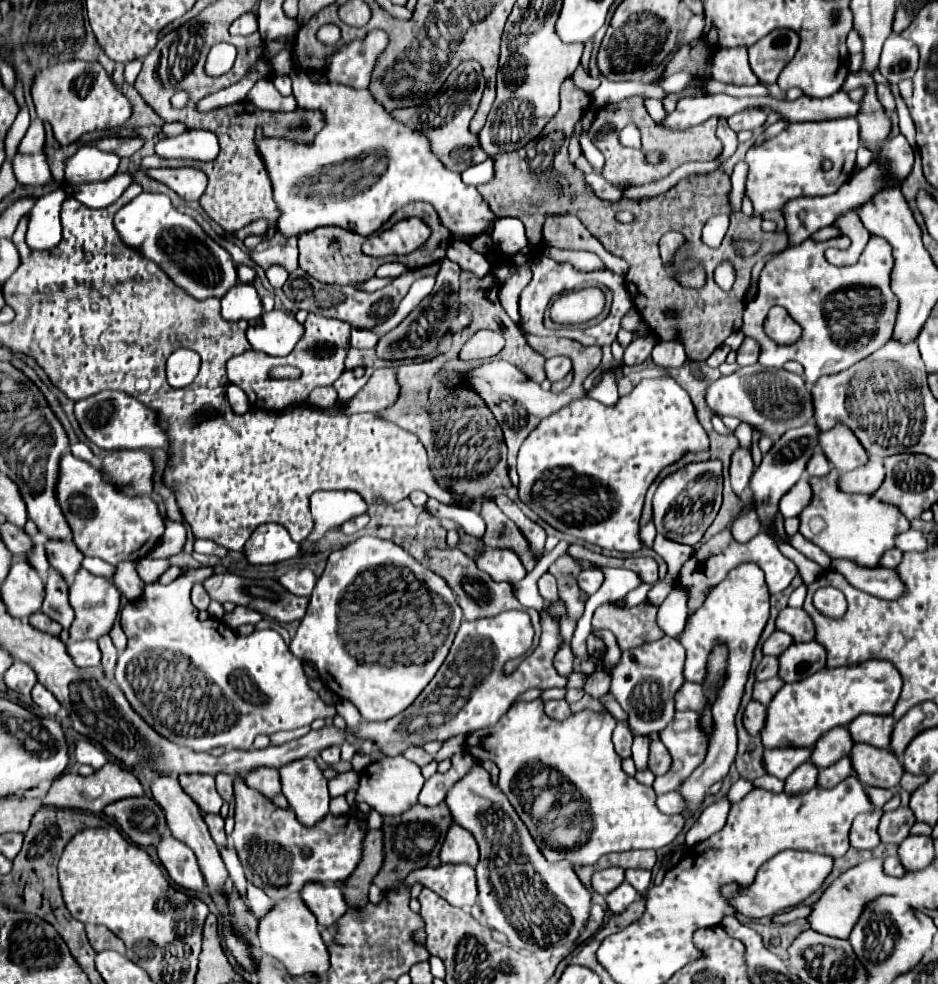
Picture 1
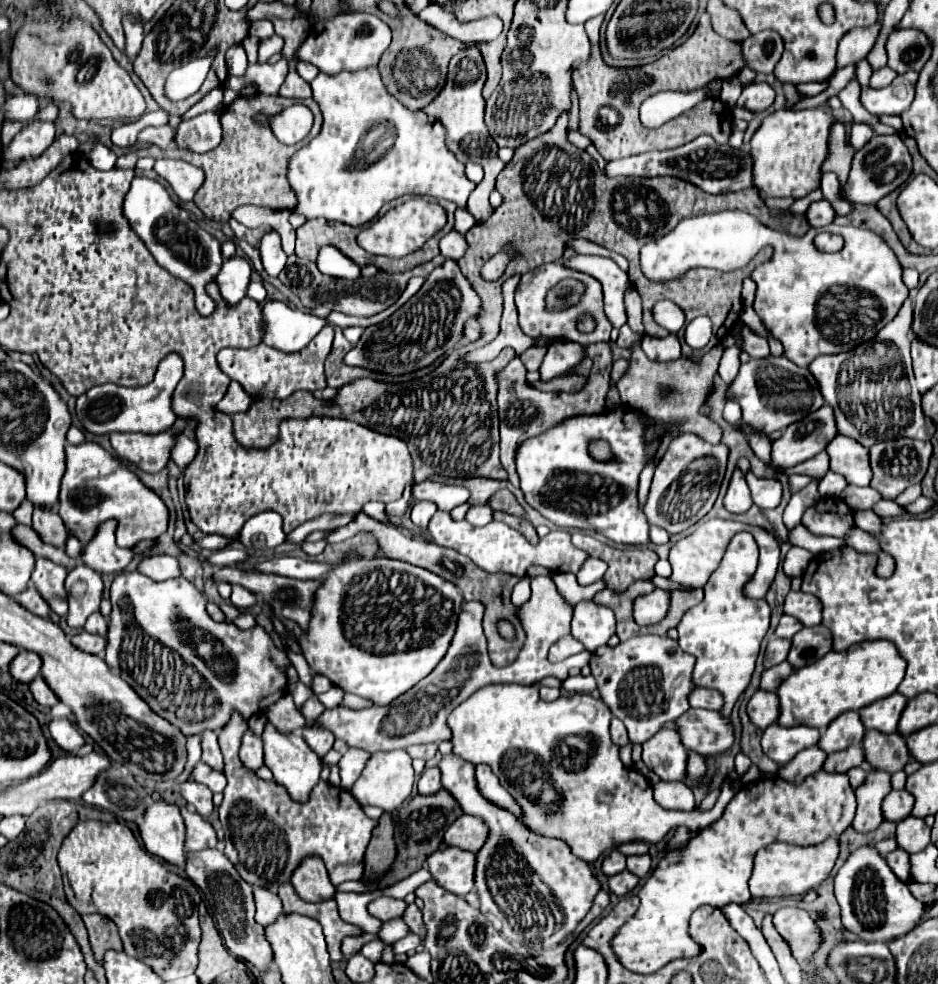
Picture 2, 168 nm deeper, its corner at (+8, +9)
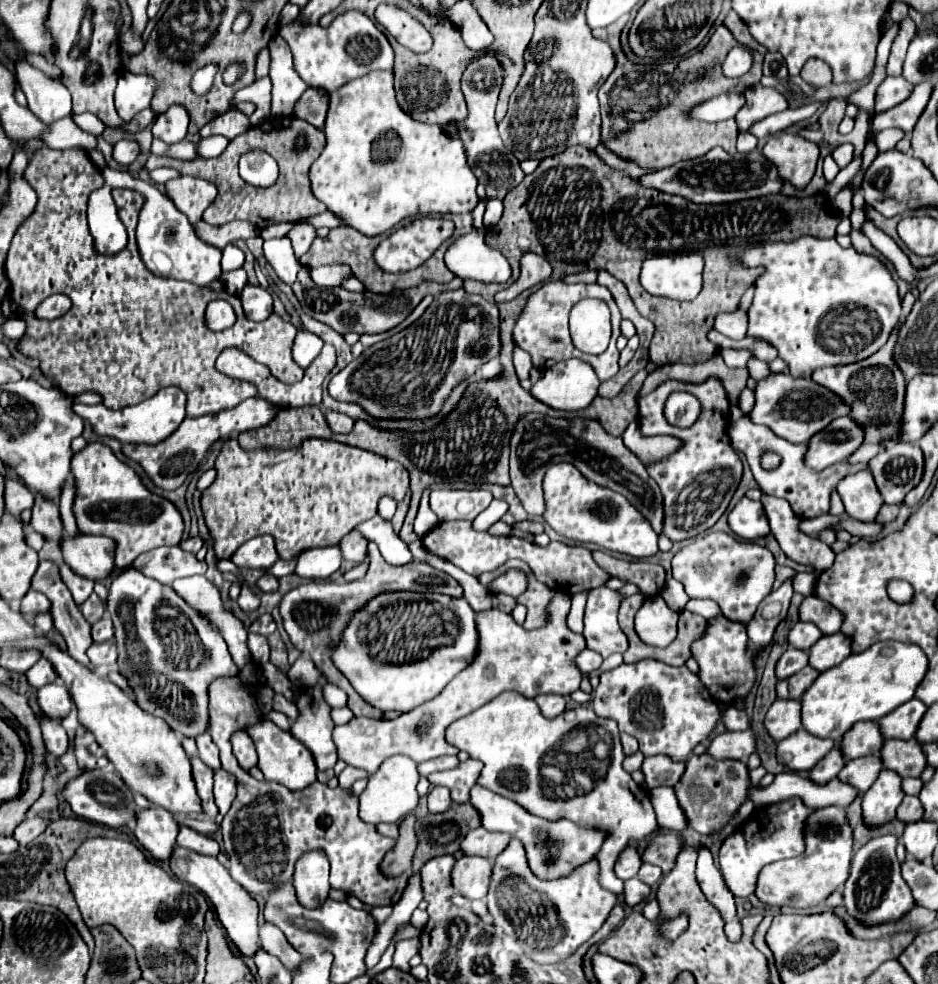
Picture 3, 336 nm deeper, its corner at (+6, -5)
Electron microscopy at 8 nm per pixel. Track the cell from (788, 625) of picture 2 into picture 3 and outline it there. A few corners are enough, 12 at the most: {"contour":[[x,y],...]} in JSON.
{"contour":[[796,623],[788,643],[808,651],[820,637],[814,623]]}

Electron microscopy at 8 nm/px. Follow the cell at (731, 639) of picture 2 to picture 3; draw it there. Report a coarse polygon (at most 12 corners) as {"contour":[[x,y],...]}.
{"contour":[[710,619],[692,643],[700,679],[732,705],[756,679],[746,627]]}

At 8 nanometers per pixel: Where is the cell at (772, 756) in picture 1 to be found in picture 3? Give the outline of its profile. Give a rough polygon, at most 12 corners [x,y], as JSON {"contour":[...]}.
{"contour":[[800,729],[778,743],[778,761],[808,771],[832,747]]}

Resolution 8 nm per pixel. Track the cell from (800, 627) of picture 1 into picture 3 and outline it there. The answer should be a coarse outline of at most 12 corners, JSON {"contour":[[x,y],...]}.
{"contour":[[806,597],[800,621],[824,635],[840,631],[842,615],[824,599]]}

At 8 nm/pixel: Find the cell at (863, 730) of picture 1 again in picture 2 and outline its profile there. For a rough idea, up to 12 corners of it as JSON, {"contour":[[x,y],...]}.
{"contour":[[894,693],[860,709],[862,725],[894,733],[906,697]]}

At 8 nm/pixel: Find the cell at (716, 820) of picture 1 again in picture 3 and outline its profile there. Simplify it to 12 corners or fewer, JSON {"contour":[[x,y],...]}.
{"contour":[[666,755],[646,757],[642,773],[650,789],[674,787],[684,763]]}

